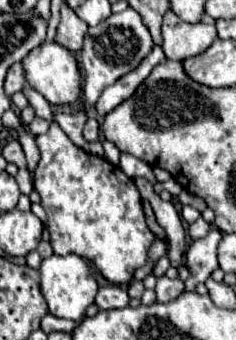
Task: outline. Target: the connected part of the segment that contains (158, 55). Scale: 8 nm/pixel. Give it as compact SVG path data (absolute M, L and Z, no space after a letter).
M153 47L153 53L149 53L149 57L145 57L145 61L137 67L137 69L133 69L133 73L127 73L125 77L121 77L121 81L117 81L117 83L113 83L111 87L107 87L103 93L101 93L101 97L99 97L99 101L97 101L97 105L95 105L95 109L97 109L97 113L101 115L101 117L105 117L109 111L113 111L117 105L121 105L125 99L129 99L133 93L135 93L135 89L145 81L145 77L151 73L151 69L157 65L157 63L161 63L161 61L165 61L165 53L163 53L163 49L161 47Z

